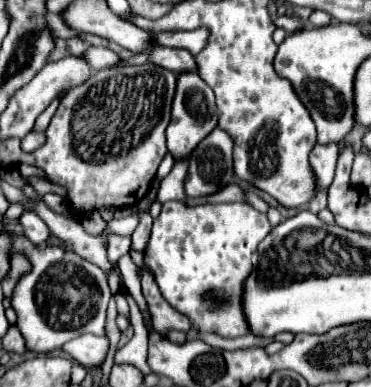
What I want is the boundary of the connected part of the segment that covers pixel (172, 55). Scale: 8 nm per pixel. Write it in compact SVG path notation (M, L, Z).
M158 47L156 53L150 55L150 61L170 69L174 73L196 73L196 59L188 49L170 49L170 47Z

